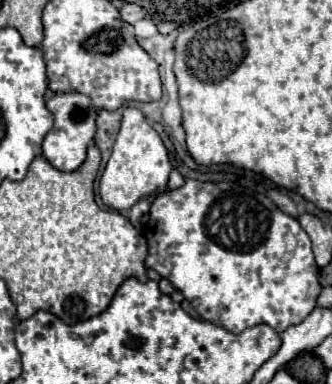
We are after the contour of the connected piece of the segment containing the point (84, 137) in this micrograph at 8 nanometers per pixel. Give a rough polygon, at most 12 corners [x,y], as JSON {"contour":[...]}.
{"contour":[[57,93],[43,157],[75,171],[95,135],[97,111],[81,93]]}

